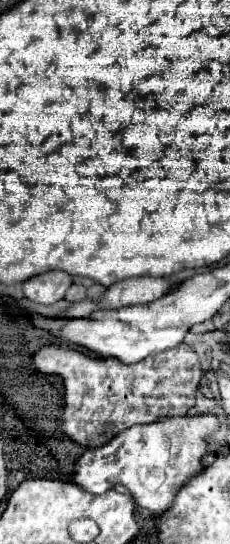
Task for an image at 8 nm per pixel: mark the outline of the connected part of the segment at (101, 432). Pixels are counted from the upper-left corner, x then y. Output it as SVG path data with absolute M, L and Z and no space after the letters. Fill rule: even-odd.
M188 344L166 352L146 356L138 364L122 364L120 360L90 358L78 350L62 346L42 346L34 354L34 364L44 374L58 374L66 386L66 406L62 414L62 430L74 442L94 448L112 440L134 424L148 424L166 416L184 416L194 406L198 382L202 378L200 356Z

